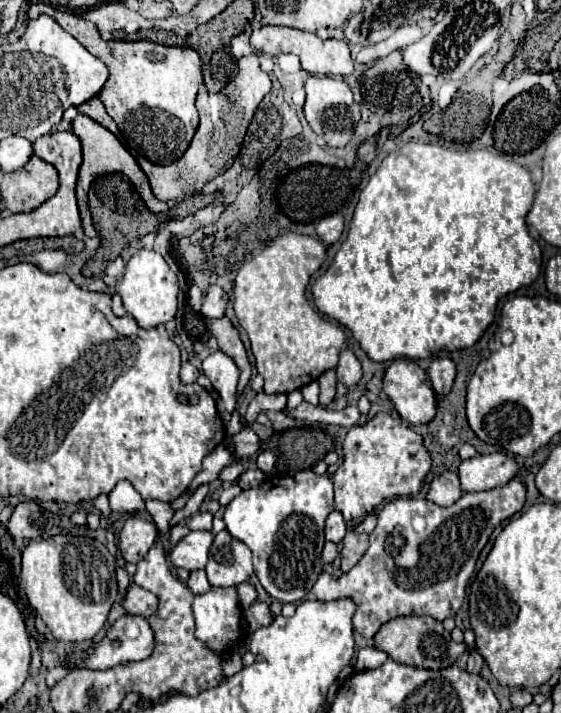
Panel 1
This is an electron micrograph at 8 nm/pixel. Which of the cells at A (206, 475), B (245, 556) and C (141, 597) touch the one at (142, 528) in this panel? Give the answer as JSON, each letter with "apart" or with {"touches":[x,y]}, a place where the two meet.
{"A":"apart","B":"apart","C":"apart"}

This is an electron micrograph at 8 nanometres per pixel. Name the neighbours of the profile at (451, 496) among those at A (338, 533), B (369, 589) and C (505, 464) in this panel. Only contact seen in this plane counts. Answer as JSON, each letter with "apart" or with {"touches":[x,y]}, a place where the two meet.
{"A":"apart","B":{"touches":[443,505]},"C":{"touches":[460,481]}}

